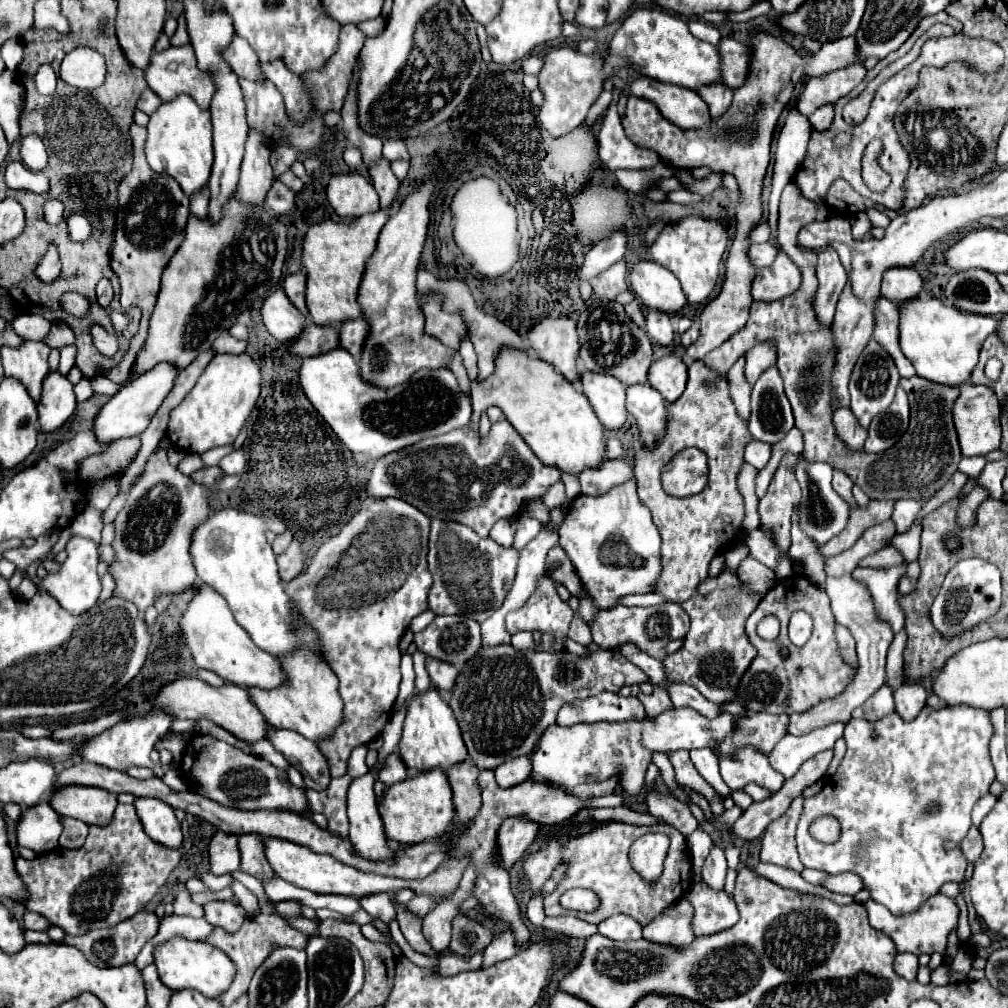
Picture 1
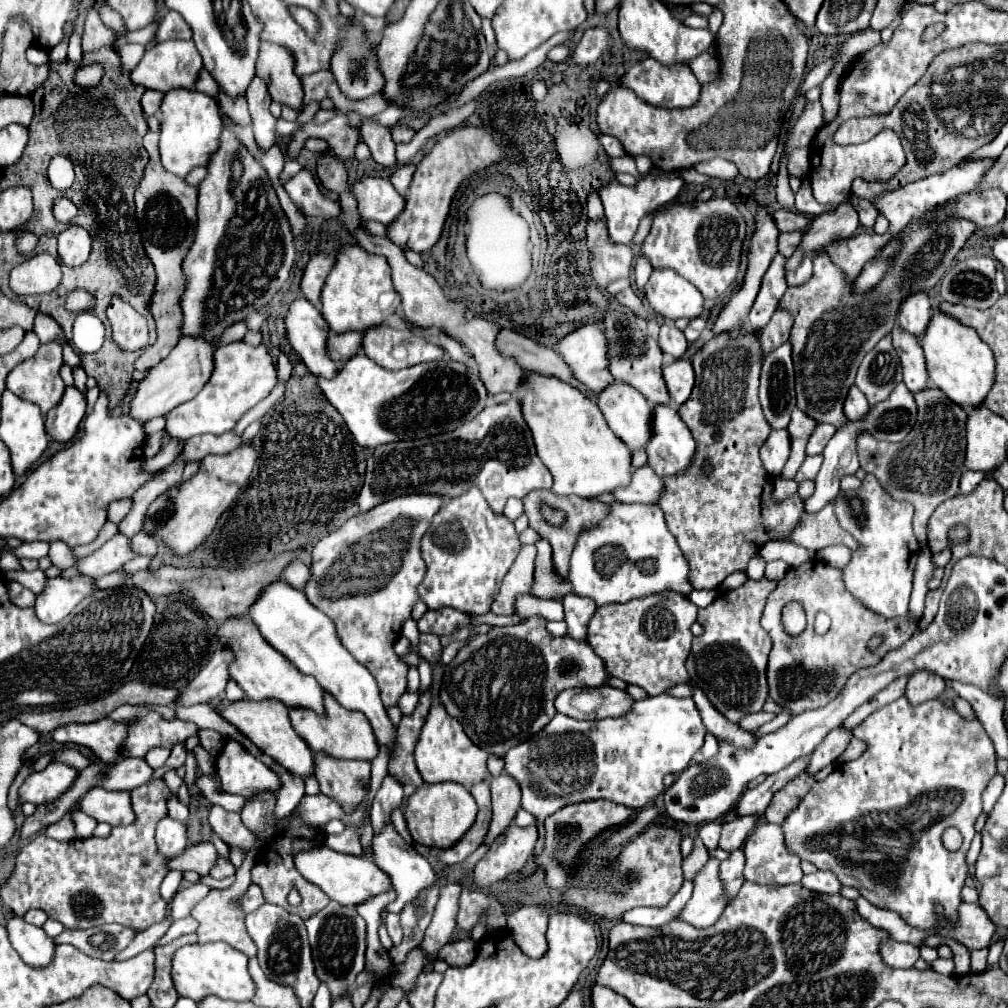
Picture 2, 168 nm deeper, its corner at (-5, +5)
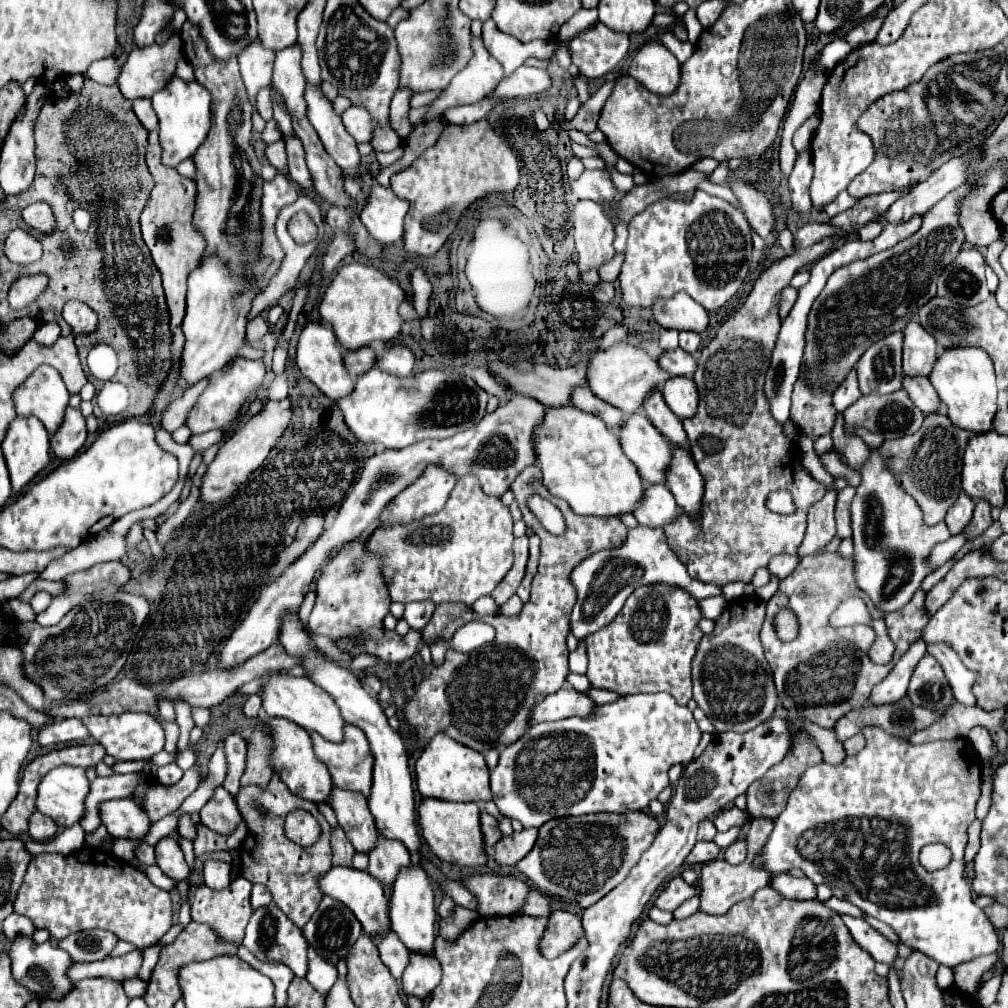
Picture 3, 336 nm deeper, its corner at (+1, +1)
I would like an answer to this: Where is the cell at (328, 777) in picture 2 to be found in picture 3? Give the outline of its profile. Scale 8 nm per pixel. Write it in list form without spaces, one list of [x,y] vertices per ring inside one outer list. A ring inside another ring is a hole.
[[[333,787],[327,803],[337,815],[337,823],[357,851],[369,851],[375,845],[375,819],[367,807],[367,799],[359,791]]]

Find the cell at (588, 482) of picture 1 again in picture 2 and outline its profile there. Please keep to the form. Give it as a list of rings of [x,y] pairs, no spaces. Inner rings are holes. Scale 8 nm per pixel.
[[[647,465],[633,471],[633,479],[629,487],[621,487],[613,491],[613,495],[621,503],[651,503],[651,505],[655,505],[663,493],[665,493],[663,479],[657,477],[655,471]]]

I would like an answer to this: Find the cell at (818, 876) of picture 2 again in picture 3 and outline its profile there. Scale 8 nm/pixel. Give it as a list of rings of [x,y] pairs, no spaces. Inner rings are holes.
[[[779,873],[773,877],[771,887],[775,887],[787,899],[815,899],[817,885],[809,877],[795,879],[789,873]]]

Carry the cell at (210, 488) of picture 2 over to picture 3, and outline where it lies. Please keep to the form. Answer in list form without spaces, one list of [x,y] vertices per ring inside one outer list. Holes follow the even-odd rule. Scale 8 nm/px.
[[[283,399],[279,403],[269,403],[269,407],[263,413],[255,415],[243,427],[239,427],[235,431],[235,435],[229,437],[221,445],[221,449],[217,451],[213,463],[207,465],[207,473],[203,475],[201,487],[199,487],[199,501],[205,503],[205,505],[227,501],[239,489],[239,485],[245,483],[247,477],[257,467],[261,467],[261,463],[269,455],[271,447],[279,441],[281,433],[289,427],[289,423],[291,423],[291,409],[289,409],[289,401]]]

